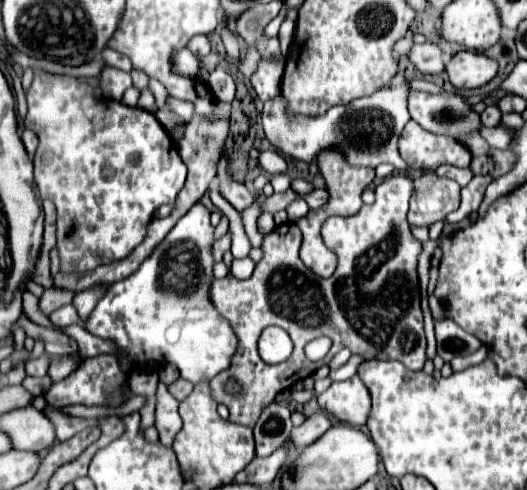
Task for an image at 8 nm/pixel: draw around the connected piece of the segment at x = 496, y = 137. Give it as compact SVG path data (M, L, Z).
M505 124L481 130L481 136L487 140L487 144L491 148L501 148L501 150L505 150L509 146L509 134L511 134L511 128Z

